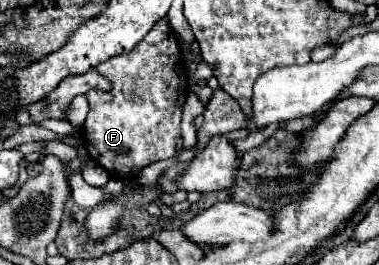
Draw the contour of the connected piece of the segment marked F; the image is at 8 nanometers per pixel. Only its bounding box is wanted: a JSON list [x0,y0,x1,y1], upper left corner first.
[83,19,187,179]

